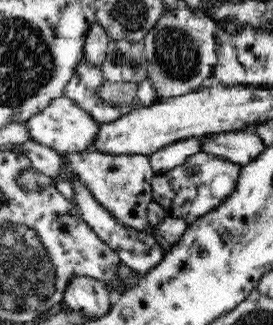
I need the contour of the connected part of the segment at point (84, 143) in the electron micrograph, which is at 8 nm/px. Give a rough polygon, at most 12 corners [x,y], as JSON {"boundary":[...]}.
{"boundary":[[64,95],[25,121],[59,155],[90,150],[100,121]]}

